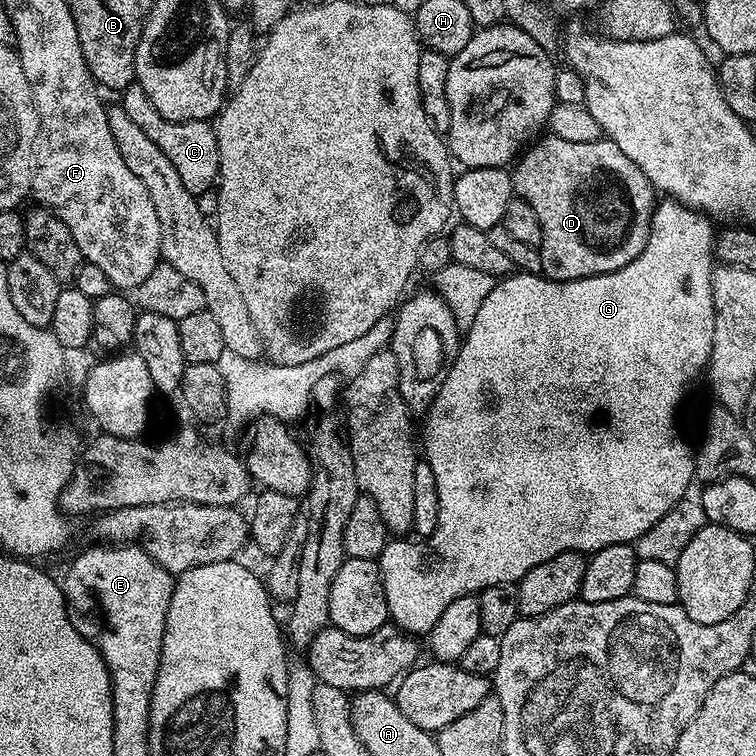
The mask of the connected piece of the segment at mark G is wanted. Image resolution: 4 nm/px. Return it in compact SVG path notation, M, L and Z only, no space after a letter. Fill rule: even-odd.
M664 198L657 203L652 212L650 236L646 238L646 246L642 246L642 254L638 254L638 258L634 258L634 262L622 266L622 270L614 270L601 276L587 276L581 280L549 280L543 274L517 271L515 274L497 279L493 283L490 294L486 294L486 302L482 302L474 322L463 333L458 354L452 358L452 365L446 374L446 382L442 382L430 410L422 420L422 423L424 423L422 456L423 459L428 461L430 470L434 470L434 480L438 482L438 526L434 526L434 534L416 542L420 544L411 544L410 541L404 540L408 538L389 539L388 545L385 546L384 553L380 555L378 561L382 582L386 590L388 615L391 623L395 624L401 632L407 632L417 638L423 637L434 626L434 622L438 622L438 618L442 618L442 610L446 610L446 606L450 606L450 602L454 602L454 598L479 594L483 588L489 588L490 586L516 584L531 568L563 552L591 554L602 550L606 546L632 544L639 536L646 534L646 530L650 530L650 526L654 526L654 522L658 522L658 518L662 518L662 514L666 514L666 510L670 510L670 506L674 506L678 501L689 495L688 487L694 484L696 474L696 457L693 445L688 445L687 438L680 436L680 424L676 421L676 415L680 412L680 403L684 400L684 391L691 386L692 379L699 372L701 375L705 371L708 356L712 353L714 318L716 317L714 314L714 298L712 297L712 270L714 267L714 227L712 228L712 224L713 221L709 217L702 212L697 212L695 208L688 208L684 204L679 204L677 200Z

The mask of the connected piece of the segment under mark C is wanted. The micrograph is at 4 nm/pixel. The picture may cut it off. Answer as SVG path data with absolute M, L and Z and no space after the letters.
M135 82L123 89L122 96L124 96L122 106L126 114L130 114L132 121L140 129L146 130L150 142L154 142L154 146L158 146L158 150L162 150L162 154L170 158L174 170L178 170L178 178L182 178L182 186L186 186L186 190L190 190L190 194L195 197L204 192L213 191L220 175L218 138L215 127L206 120L162 118L162 114L158 114L158 110L154 110L154 106L146 98L146 90L142 90L142 86Z

